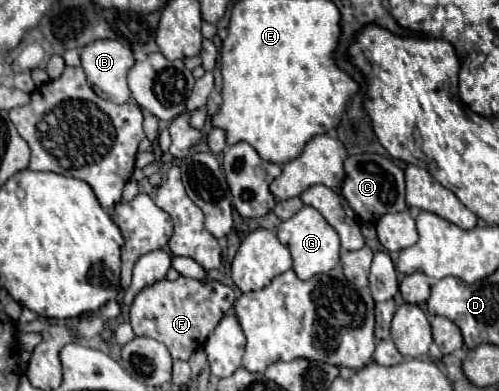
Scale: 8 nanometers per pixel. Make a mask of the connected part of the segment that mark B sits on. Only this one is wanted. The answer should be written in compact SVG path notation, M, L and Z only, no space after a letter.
M100 39L84 47L80 51L80 59L87 81L99 97L118 105L130 99L126 83L126 75L134 65L130 47L114 39Z

